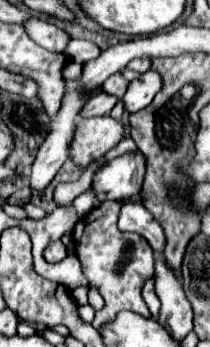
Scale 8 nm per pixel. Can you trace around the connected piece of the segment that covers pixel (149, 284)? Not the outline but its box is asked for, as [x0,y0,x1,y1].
[143,278,161,318]

